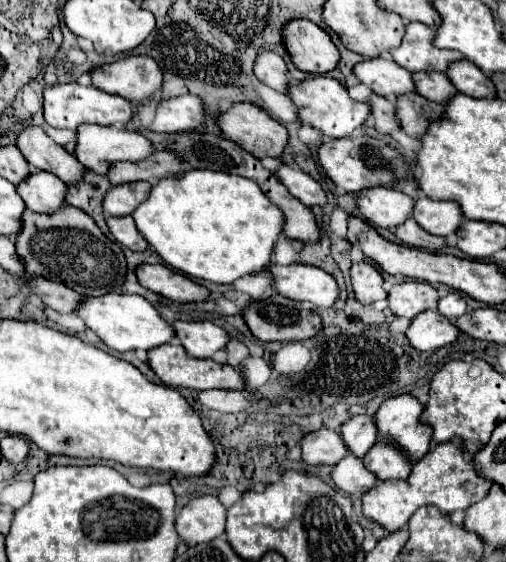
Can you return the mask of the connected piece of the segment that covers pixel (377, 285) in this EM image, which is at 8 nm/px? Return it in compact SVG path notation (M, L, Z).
M365 260L353 262L351 280L353 280L353 290L355 290L359 302L373 304L375 300L387 298L387 292L383 290L383 276L369 262L365 262Z

